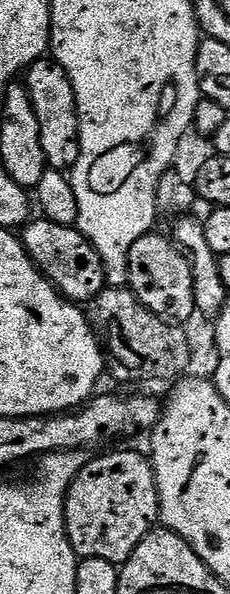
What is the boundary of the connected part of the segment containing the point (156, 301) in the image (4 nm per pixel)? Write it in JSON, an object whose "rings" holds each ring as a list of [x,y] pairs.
{"rings":[[[153,230],[130,246],[127,287],[138,298],[138,302],[142,302],[142,306],[149,308],[155,316],[173,322],[185,322],[197,315],[192,262],[167,235],[159,236],[158,233]]]}

